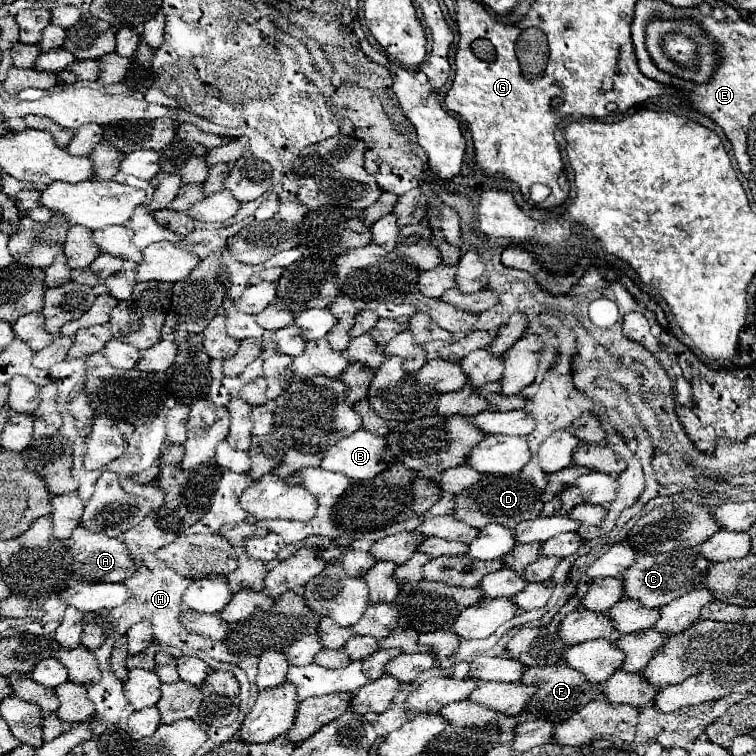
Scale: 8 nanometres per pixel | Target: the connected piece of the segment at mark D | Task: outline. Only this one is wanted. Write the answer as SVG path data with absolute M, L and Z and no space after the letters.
M522 472L508 474L508 476L482 476L480 482L476 482L472 488L460 492L454 496L454 518L472 526L472 528L484 528L486 524L502 524L506 528L516 528L520 522L540 516L542 500L540 490L522 476Z

